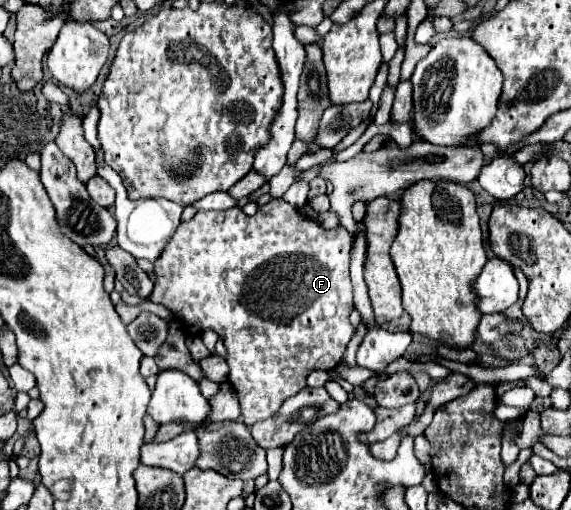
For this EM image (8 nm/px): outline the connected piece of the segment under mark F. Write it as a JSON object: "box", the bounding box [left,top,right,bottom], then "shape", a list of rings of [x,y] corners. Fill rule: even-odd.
{"box":[151,199,353,425],"shape":[[[271,199],[267,205],[259,207],[259,211],[249,217],[241,209],[233,207],[227,211],[199,211],[191,221],[183,221],[161,253],[161,257],[155,263],[155,289],[151,293],[153,303],[165,305],[173,315],[183,323],[187,333],[201,335],[205,331],[215,331],[221,339],[223,345],[227,347],[227,365],[229,365],[229,381],[239,397],[241,403],[241,421],[245,425],[253,425],[257,421],[269,419],[271,415],[277,413],[277,409],[283,405],[285,399],[293,397],[301,389],[305,389],[305,377],[313,369],[335,369],[343,357],[343,351],[347,343],[351,341],[351,323],[349,315],[353,311],[353,301],[351,301],[351,285],[349,285],[349,251],[351,251],[351,235],[345,227],[335,227],[335,229],[323,229],[317,221],[313,219],[301,219],[297,217],[297,209],[285,203],[283,199]]]}

